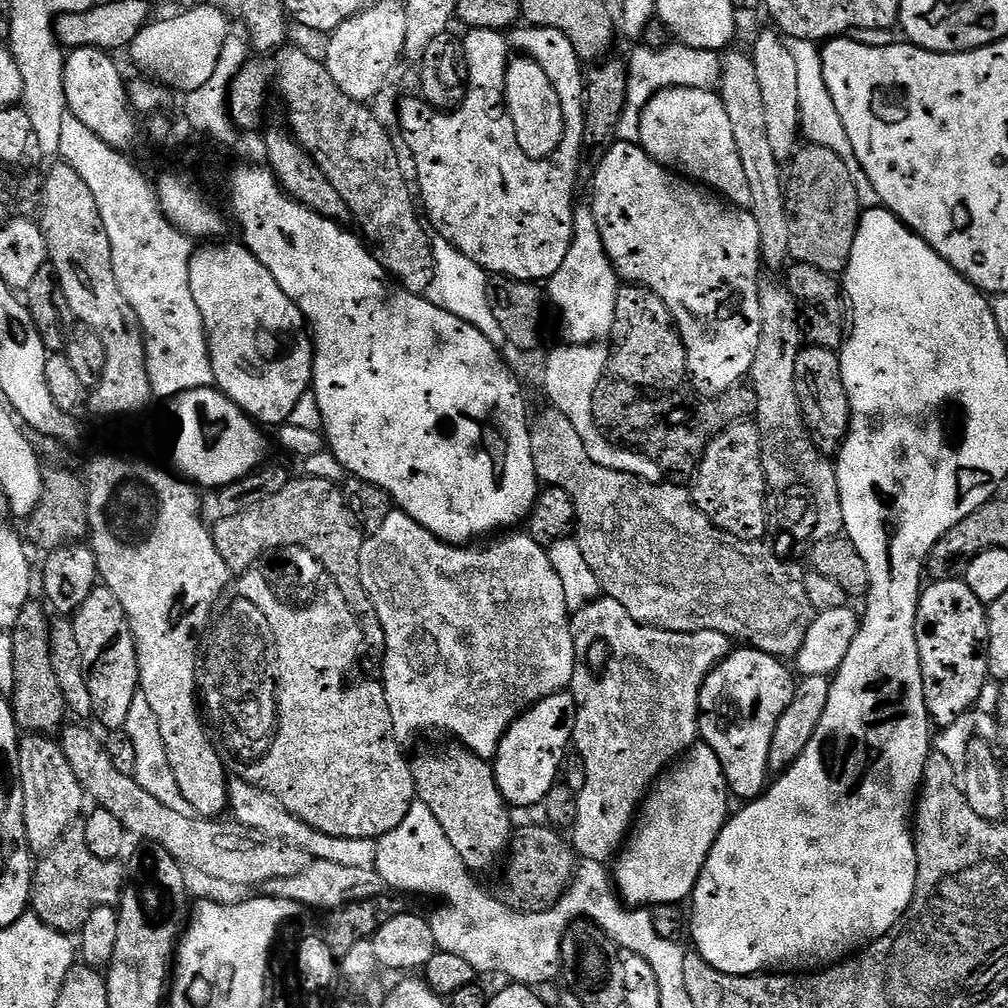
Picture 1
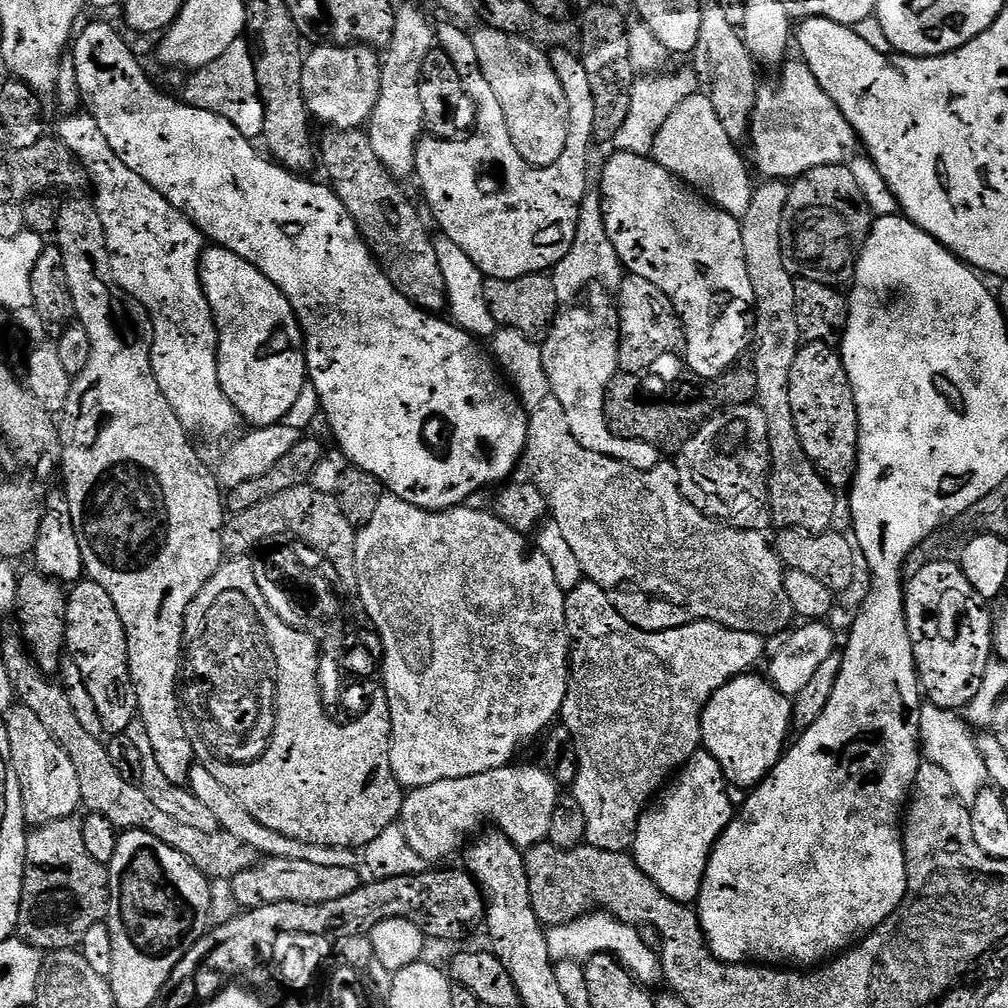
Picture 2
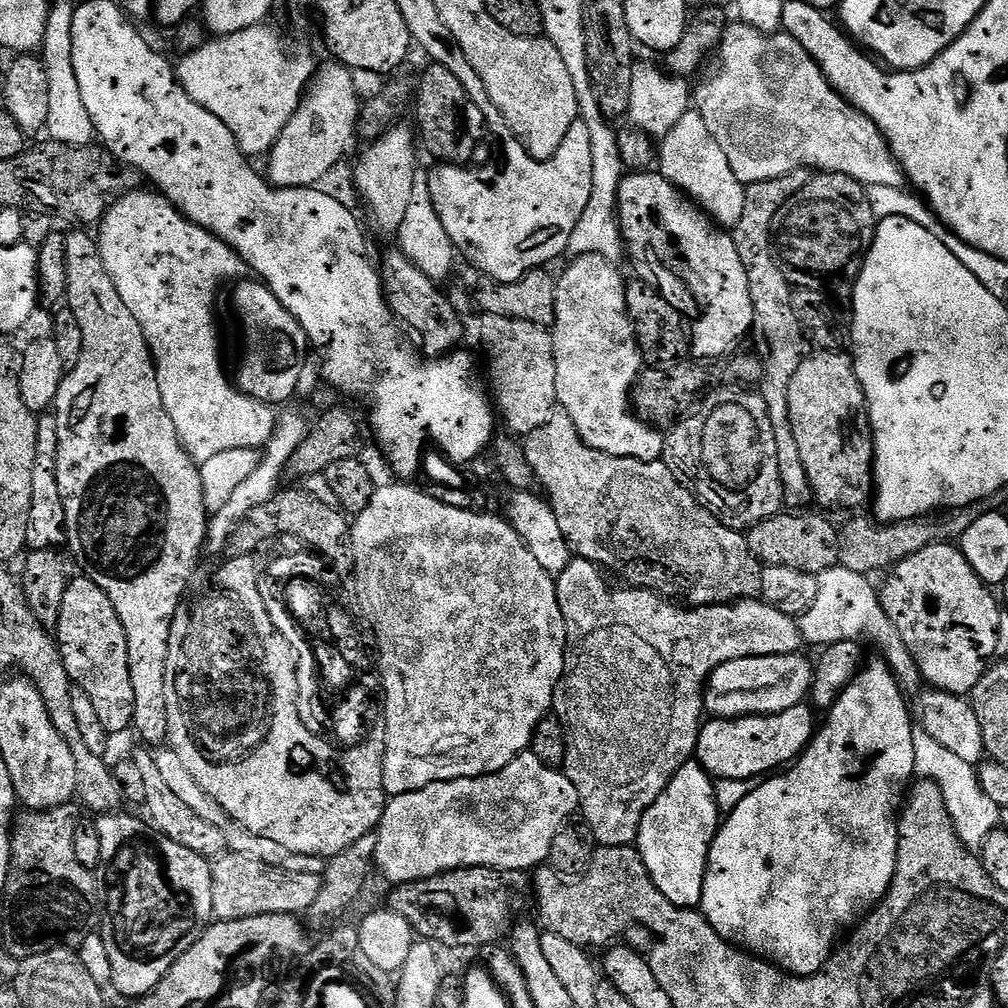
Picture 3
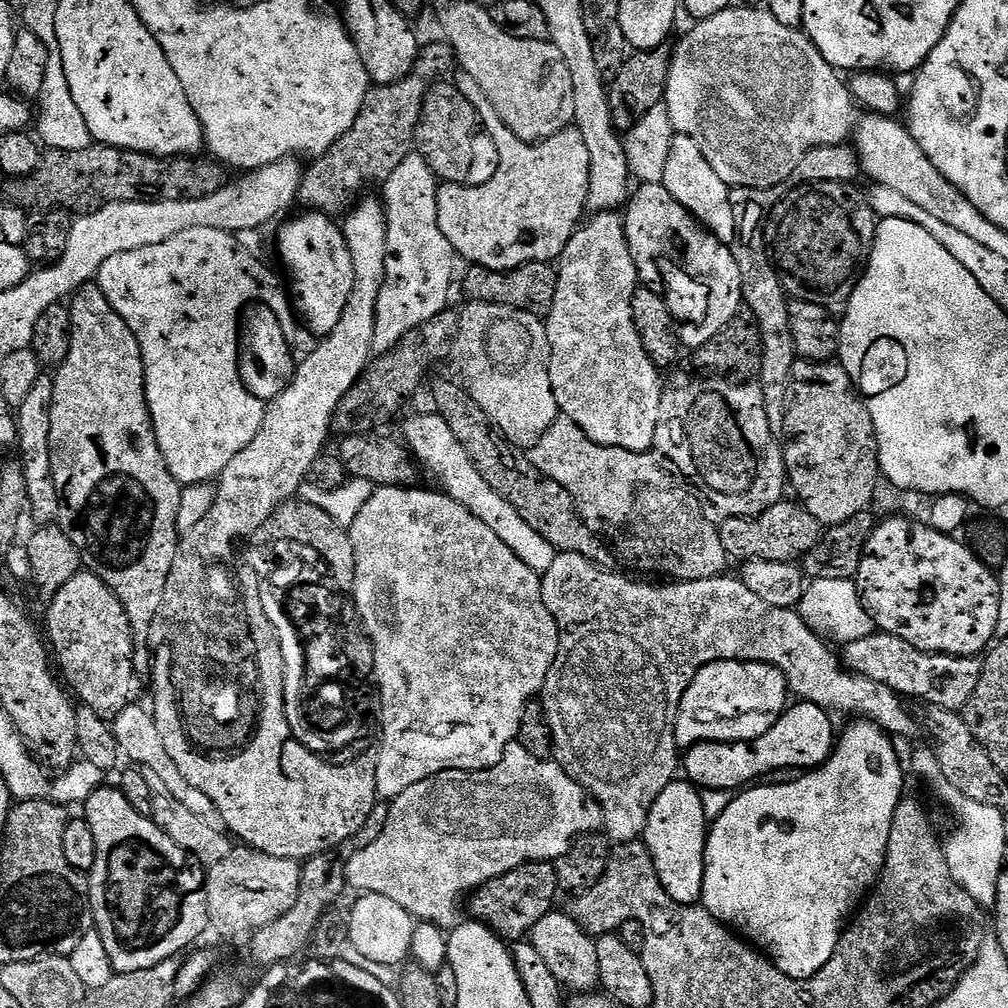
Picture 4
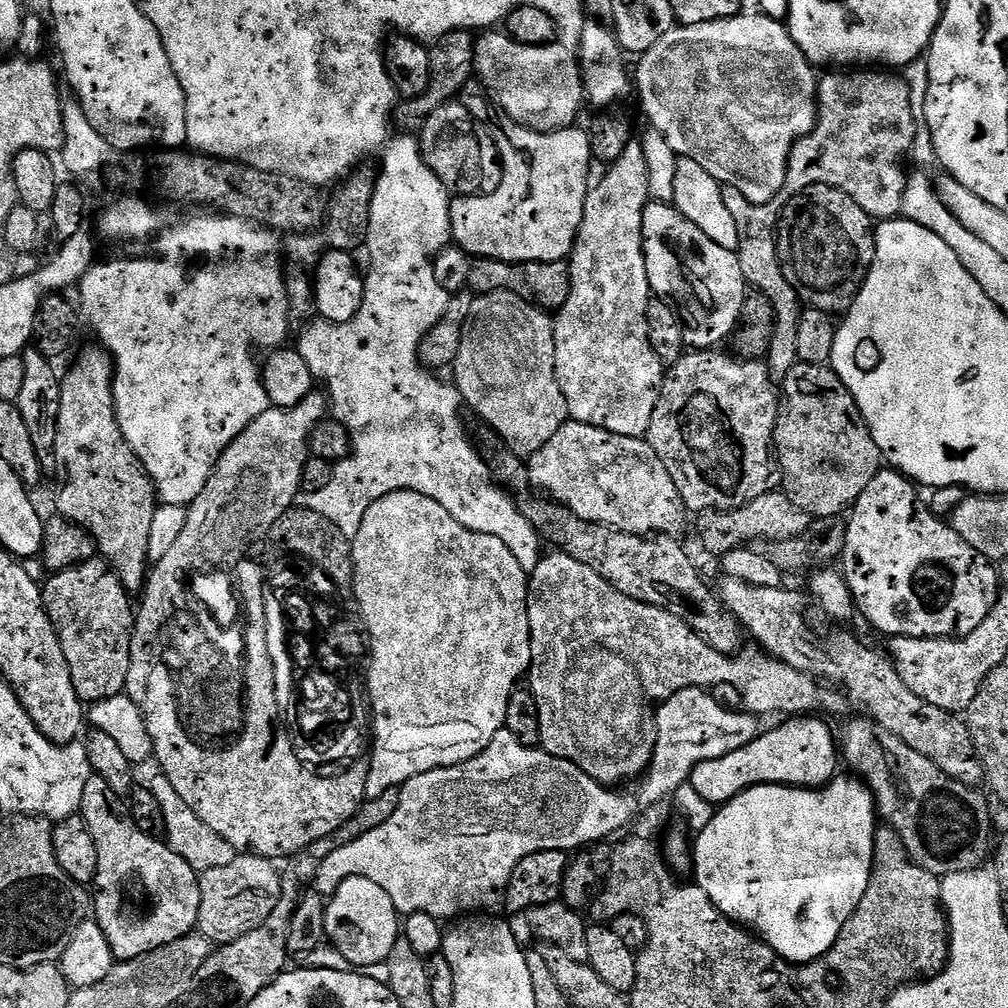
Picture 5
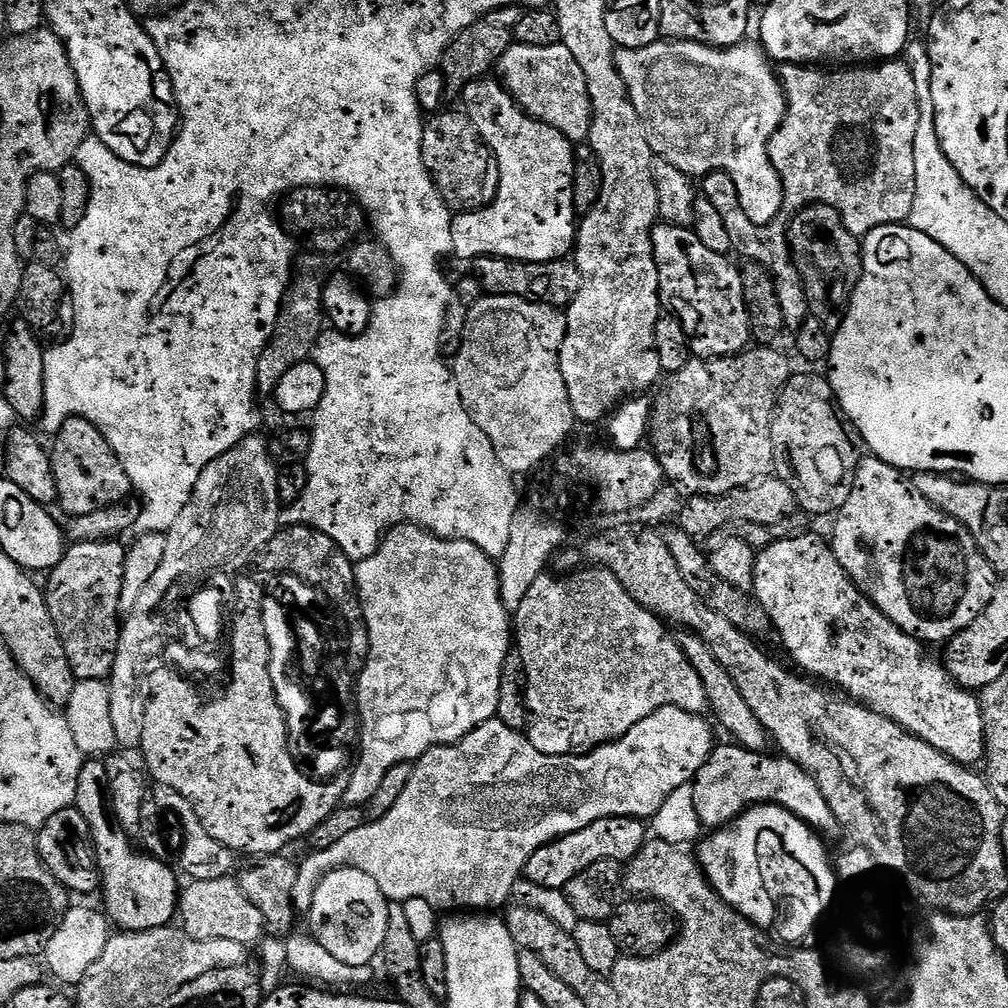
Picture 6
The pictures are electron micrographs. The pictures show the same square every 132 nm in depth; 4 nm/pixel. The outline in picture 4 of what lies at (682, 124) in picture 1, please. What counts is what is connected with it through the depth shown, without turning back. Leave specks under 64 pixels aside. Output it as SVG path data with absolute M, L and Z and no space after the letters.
M676 134L670 146L670 156L666 163L663 186L690 215L703 224L723 244L731 245L736 241L736 211L730 202L730 186L718 178L714 166L706 162L706 154L694 142L694 138Z

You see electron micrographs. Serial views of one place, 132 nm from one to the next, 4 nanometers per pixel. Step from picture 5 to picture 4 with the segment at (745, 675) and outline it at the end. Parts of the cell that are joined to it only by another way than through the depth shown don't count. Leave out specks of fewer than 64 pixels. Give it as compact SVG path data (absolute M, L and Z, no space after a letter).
M569 552L559 553L550 570L542 574L540 585L542 586L542 600L546 602L546 610L554 614L556 625L560 631L560 645L554 666L544 683L542 693L542 703L544 713L550 722L552 731L552 742L557 749L564 752L572 751L572 756L562 760L562 767L569 772L576 781L584 787L587 792L596 797L604 811L603 831L606 833L613 845L630 844L639 841L644 835L644 827L650 818L650 809L654 802L658 802L658 794L666 790L673 780L677 779L678 769L682 764L682 749L676 743L676 723L678 722L678 710L694 674L702 670L710 662L719 660L749 660L759 664L769 664L784 672L788 679L788 686L793 697L799 698L804 702L814 702L819 708L827 708L829 713L849 712L849 717L863 718L872 720L877 726L887 732L893 738L899 736L912 736L916 732L916 720L912 717L912 712L907 708L905 697L898 695L890 686L882 686L878 682L870 682L870 678L865 676L853 676L844 667L841 657L836 656L827 648L825 641L816 635L800 616L799 611L791 608L779 608L770 606L767 602L762 602L762 598L757 598L750 590L746 590L744 581L735 575L725 574L706 578L705 580L682 580L679 582L664 582L659 588L656 584L639 584L636 580L631 580L628 576L619 576L616 572L608 572L607 567L595 564L593 560L588 560L582 554L570 554Z

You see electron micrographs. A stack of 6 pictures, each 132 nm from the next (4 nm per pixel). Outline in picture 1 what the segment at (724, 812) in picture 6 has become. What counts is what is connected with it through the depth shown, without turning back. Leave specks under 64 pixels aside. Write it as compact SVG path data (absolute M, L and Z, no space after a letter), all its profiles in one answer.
M737 647L713 668L700 691L699 739L709 744L722 762L729 793L750 801L766 791L770 780L768 755L774 726L782 710L790 706L797 681L783 659L759 652L756 648Z

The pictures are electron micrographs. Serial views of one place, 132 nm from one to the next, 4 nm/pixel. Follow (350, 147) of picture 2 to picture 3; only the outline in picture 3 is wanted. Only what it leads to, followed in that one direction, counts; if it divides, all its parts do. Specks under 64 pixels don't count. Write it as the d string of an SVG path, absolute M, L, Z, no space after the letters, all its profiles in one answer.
M393 250L386 253L384 261L379 261L378 268L382 273L388 309L405 329L408 327L416 335L415 343L422 349L425 357L446 356L463 341L464 320L449 300L449 293L445 290L443 292L440 289L443 287L437 281L422 274L422 270L418 270L418 266L410 262L405 252Z

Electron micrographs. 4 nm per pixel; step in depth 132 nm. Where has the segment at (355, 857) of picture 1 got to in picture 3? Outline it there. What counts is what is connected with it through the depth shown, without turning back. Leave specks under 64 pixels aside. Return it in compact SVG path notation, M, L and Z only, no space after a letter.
M157 747L154 755L158 774L162 774L166 786L170 786L170 791L182 802L186 802L186 806L190 806L190 810L194 810L194 814L198 814L198 818L206 818L206 822L210 822L210 826L218 826L227 851L253 856L282 870L323 877L324 871L328 868L328 860L325 857L314 854L294 854L290 850L286 850L286 846L278 846L278 842L272 841L271 838L258 838L258 834L250 834L250 830L246 830L234 818L230 818L226 814L226 810L222 810L222 806L218 806L218 802L214 802L214 798L210 798L210 794L206 794L206 790L202 790L202 786L198 786L198 782L190 774L190 770L186 770L186 765L178 759L178 754L174 754L171 748Z

